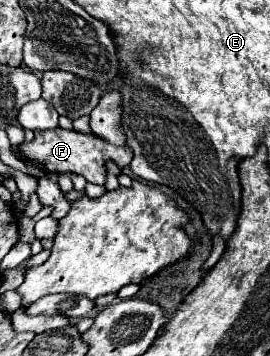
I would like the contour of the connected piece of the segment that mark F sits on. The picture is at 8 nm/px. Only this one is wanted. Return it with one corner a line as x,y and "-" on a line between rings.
64,128
34,132
34,140
30,144
22,146
20,152
22,152
24,160
36,162
42,168
46,168
48,172
80,174
88,182
94,182
94,184
104,184
106,182
106,162
108,160
114,160
120,168
126,168
130,164
132,156
134,156
130,152
130,148
112,146
112,144
104,142
102,138
98,138
94,134
82,134
82,132
76,132
76,130
64,130

